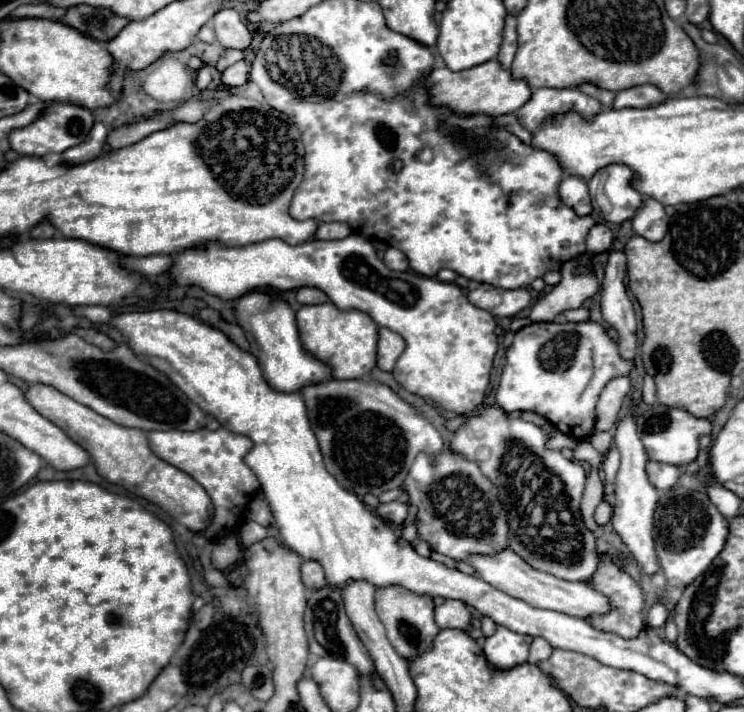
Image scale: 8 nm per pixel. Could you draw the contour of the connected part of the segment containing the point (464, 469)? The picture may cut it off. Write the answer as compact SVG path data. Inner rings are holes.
M442 451L436 457L420 453L404 483L408 503L418 507L418 535L438 553L464 559L472 553L498 553L506 549L508 523L498 503L498 489L488 481L476 463Z

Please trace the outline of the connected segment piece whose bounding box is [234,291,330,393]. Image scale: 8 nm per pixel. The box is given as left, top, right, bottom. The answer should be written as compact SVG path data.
M246 293L240 299L236 299L236 319L238 325L244 329L246 339L250 341L250 353L258 359L266 381L276 391L300 391L308 383L326 381L330 377L330 367L314 359L310 353L302 349L302 343L298 339L298 327L294 319L294 311L286 301L274 303L274 299L268 293Z

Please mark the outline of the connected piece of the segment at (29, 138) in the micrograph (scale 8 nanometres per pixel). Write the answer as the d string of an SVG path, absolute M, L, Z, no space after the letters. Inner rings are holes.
M50 103L40 119L30 123L28 127L10 133L10 145L20 155L42 157L46 153L62 153L72 145L80 145L90 133L92 125L94 125L94 117L86 107L74 103Z

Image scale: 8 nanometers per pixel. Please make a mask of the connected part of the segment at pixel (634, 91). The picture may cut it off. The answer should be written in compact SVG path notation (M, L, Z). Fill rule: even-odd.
M640 85L640 87L630 87L622 89L616 93L612 109L626 109L626 107L646 107L646 105L656 105L658 101L664 101L666 95L656 89L654 85Z

